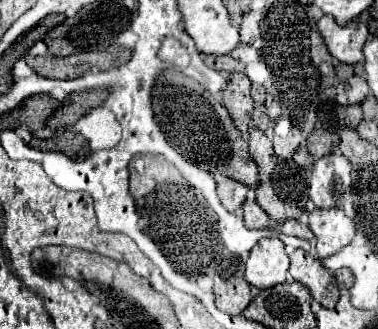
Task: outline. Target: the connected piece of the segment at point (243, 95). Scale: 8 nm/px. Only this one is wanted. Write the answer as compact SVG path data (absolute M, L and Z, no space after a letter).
M231 73L229 83L221 91L221 99L225 109L229 111L235 127L241 131L243 137L247 137L251 127L251 111L253 111L253 99L249 95L249 77L245 73Z

